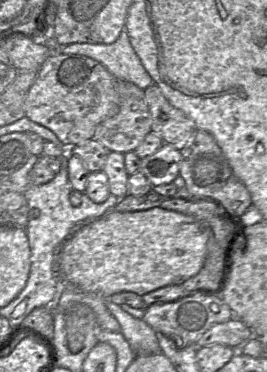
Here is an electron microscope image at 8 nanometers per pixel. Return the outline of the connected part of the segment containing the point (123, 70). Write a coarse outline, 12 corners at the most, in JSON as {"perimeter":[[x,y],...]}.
{"perimeter":[[125,28],[112,44],[73,43],[62,54],[101,63],[116,79],[145,90],[153,80]]}

